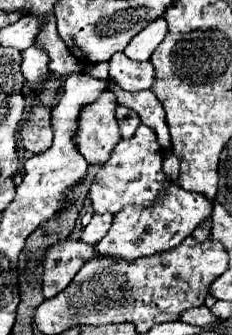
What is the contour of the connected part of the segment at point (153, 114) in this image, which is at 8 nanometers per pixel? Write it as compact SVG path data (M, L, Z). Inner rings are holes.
M107 81L107 89L117 95L119 105L135 109L137 115L141 117L141 123L155 131L157 143L161 145L161 149L165 149L165 151L171 149L171 139L169 139L169 129L165 123L163 105L151 91L125 91L119 85L115 85L113 81Z

